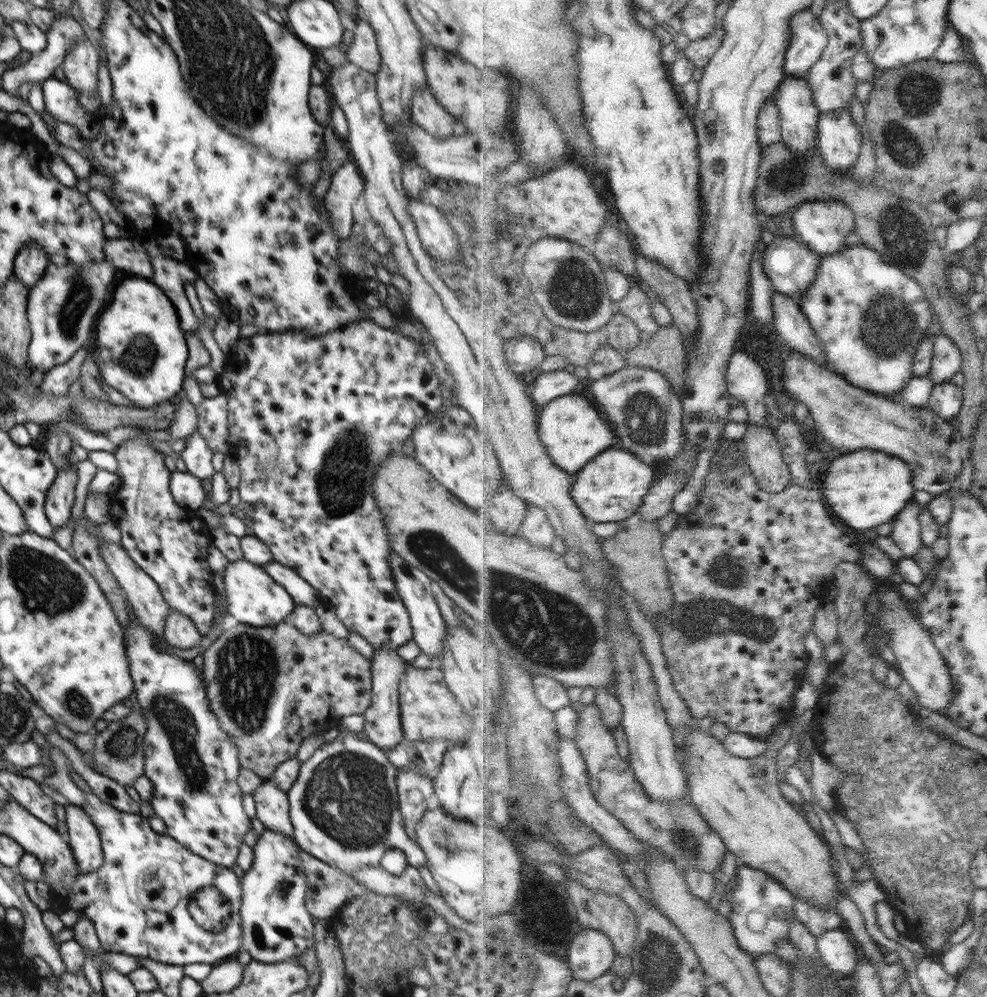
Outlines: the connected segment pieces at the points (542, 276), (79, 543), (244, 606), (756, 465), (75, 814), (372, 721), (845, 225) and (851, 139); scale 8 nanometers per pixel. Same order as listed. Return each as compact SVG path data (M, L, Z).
M558 237L542 238L531 246L525 262L525 271L531 280L533 293L556 325L584 332L606 330L614 315L618 313L610 294L609 282L602 262L592 249L582 246L580 243Z
M85 517L78 520L74 528L72 546L70 551L77 561L96 579L106 595L108 602L112 605L118 622L124 627L129 624L129 605L123 590L117 583L116 577L108 568L104 557L99 549L99 543L90 536L86 530Z
M242 558L229 562L223 572L226 611L239 623L254 627L272 627L280 624L296 607L293 598L266 571Z
M768 425L748 427L746 436L741 437L741 449L746 452L750 467L757 481L770 492L784 492L793 482L793 472L777 436L777 430Z
M72 803L65 805L66 826L77 868L81 873L94 873L103 863L103 850L98 829L86 811Z
M374 648L374 657L371 661L370 676L372 676L371 703L363 712L365 718L362 730L367 734L370 742L373 742L380 750L385 751L398 746L405 739L401 725L400 707L399 707L399 682L402 674L412 666L420 670L426 670L434 665L432 659L424 652L412 660L411 664L406 663L399 657L396 650L389 648Z
M838 200L819 201L802 204L792 212L792 221L797 237L809 244L820 255L837 253L843 248L853 246L858 240L856 213Z
M851 109L821 113L819 147L829 165L839 173L851 173L863 149L863 132Z

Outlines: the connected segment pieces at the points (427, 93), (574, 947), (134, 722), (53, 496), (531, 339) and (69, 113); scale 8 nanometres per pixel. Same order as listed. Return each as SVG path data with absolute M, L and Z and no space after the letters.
M428 84L413 96L411 118L434 138L456 135L455 118L435 99Z
M586 928L572 942L568 959L578 980L598 980L611 973L618 952L608 934Z
M136 705L122 720L109 722L108 727L94 735L93 768L98 774L118 782L123 787L134 784L134 781L144 775L144 745L147 731L142 710Z
M77 464L57 471L55 483L50 487L45 502L45 513L50 525L60 529L70 520L74 506L74 489L78 480Z
M521 334L516 338L506 339L506 352L510 368L526 378L530 386L534 386L536 378L544 374L542 362L546 360L547 352L543 343L532 334Z
M52 77L41 85L45 109L53 118L73 126L86 140L94 140L99 136L94 114L82 107L74 88L67 82Z

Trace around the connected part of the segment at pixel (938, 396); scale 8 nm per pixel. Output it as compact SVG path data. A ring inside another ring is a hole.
M950 381L933 385L932 395L927 403L929 409L943 421L958 416L963 404L963 388Z

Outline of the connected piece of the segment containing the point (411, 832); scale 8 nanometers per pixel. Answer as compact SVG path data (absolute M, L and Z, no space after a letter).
M397 771L397 793L399 794L399 811L401 812L405 832L416 841L416 827L428 810L427 803L434 795L433 779L426 774L413 771Z

